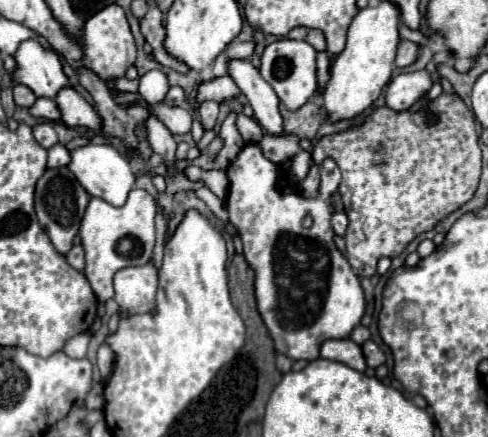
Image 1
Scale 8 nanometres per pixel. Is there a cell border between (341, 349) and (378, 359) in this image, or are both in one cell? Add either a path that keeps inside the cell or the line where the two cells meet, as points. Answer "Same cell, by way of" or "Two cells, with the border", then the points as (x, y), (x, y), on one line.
Two cells, with the border (361, 345), (367, 366)

